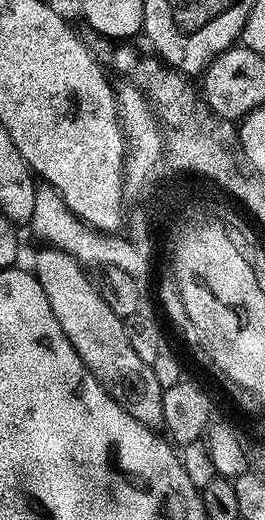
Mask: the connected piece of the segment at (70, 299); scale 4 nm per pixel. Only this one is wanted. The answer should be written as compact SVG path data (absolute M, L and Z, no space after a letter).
M51 244L35 254L35 279L49 300L49 308L53 308L53 316L57 316L57 324L61 324L61 332L65 332L69 344L73 344L83 365L106 388L109 397L121 404L121 408L149 427L162 427L163 386L157 384L150 362L141 360L141 356L133 352L124 319L115 315L103 298L102 289L91 283L86 272L82 262L69 252L60 250L58 245Z

